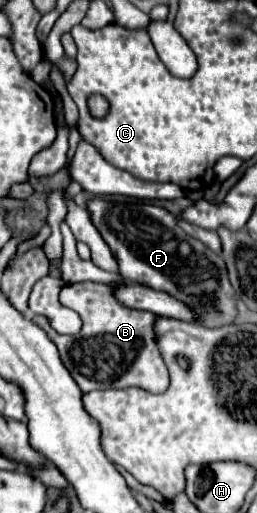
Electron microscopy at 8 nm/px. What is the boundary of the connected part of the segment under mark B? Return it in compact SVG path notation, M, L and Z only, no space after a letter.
M89 281L65 285L61 290L61 303L79 313L83 321L79 335L59 335L49 327L43 315L35 315L31 321L39 325L57 345L63 365L83 393L93 389L121 389L133 385L151 393L163 393L169 387L169 373L155 345L153 313L129 309L111 295L109 285Z

